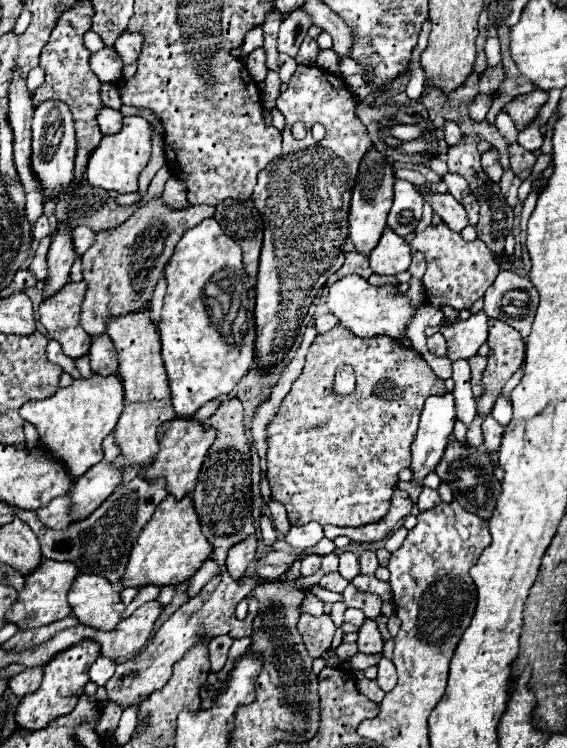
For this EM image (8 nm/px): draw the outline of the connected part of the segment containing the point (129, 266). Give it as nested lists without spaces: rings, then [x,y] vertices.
[[[158,198],[154,204],[138,208],[138,212],[134,212],[134,216],[130,216],[130,220],[126,220],[122,226],[96,232],[94,244],[82,256],[82,274],[88,284],[80,314],[82,328],[88,334],[106,332],[106,320],[110,316],[132,312],[134,308],[140,308],[144,302],[148,302],[158,276],[174,252],[176,242],[188,228],[200,224],[200,220],[208,216],[214,216],[212,206],[172,210]]]

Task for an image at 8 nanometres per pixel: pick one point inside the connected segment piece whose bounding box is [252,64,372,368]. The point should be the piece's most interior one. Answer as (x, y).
(303, 197)

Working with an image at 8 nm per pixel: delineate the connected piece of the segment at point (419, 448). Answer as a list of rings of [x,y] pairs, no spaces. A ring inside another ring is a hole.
[[[444,392],[440,396],[430,396],[424,404],[420,416],[420,428],[416,440],[412,444],[412,470],[414,480],[422,484],[422,478],[430,474],[440,462],[446,438],[452,434],[456,422],[456,402],[452,392]]]

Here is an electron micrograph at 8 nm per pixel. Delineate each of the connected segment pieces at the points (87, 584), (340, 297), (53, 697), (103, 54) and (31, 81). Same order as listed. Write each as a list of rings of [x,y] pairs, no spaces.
[[[80,574],[68,592],[68,602],[80,624],[98,630],[114,630],[122,620],[124,604],[120,594],[116,586],[102,576]]]
[[[350,274],[334,282],[326,294],[326,306],[338,322],[356,336],[386,334],[390,338],[404,338],[404,328],[414,316],[406,294],[400,294],[396,286],[372,286],[358,274]]]
[[[80,640],[78,644],[72,644],[70,648],[66,648],[64,652],[58,652],[58,656],[54,656],[46,664],[40,688],[32,694],[26,694],[20,702],[20,706],[16,708],[18,726],[28,728],[28,730],[40,730],[40,728],[44,728],[46,722],[72,712],[76,702],[78,702],[78,696],[82,694],[86,682],[90,680],[88,668],[92,666],[92,662],[98,656],[100,656],[100,648],[94,640]]]
[[[102,48],[90,56],[90,68],[92,72],[106,82],[116,84],[122,78],[122,62],[118,60],[118,54],[114,54],[114,48]]]
[[[34,68],[34,70],[30,70],[30,74],[28,74],[28,78],[26,78],[26,86],[28,86],[30,96],[34,96],[36,88],[42,84],[42,80],[44,80],[44,72],[42,72],[42,68]]]

